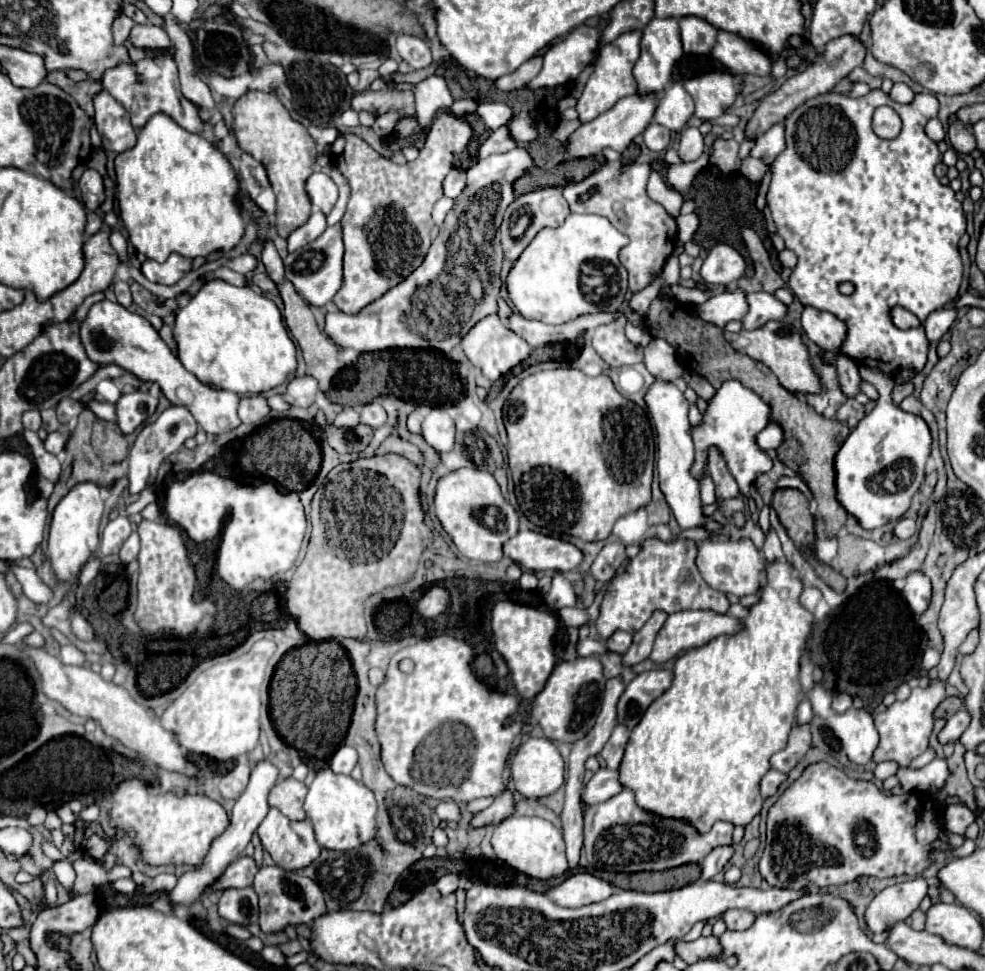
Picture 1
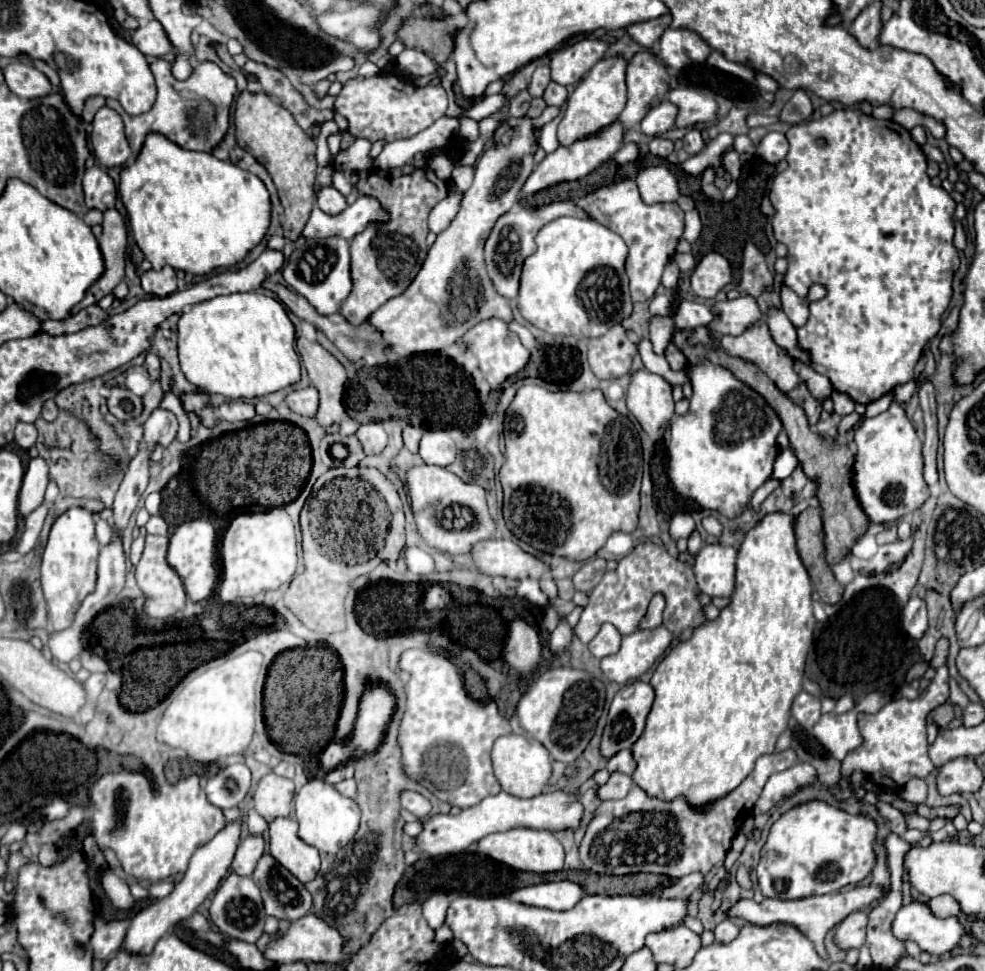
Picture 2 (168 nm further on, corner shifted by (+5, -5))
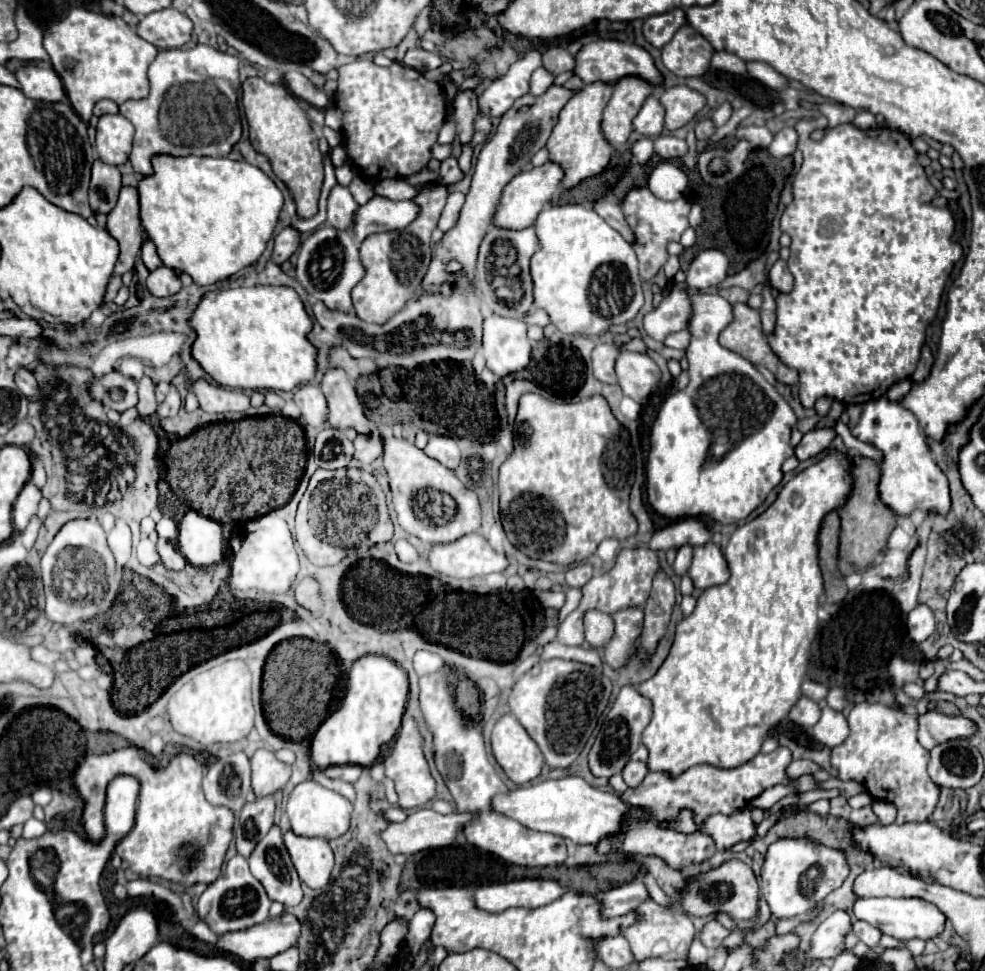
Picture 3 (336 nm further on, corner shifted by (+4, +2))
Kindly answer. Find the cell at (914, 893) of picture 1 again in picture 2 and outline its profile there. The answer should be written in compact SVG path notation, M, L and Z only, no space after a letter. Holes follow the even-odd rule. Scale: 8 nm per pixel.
M855 911L849 917L845 917L835 933L835 941L843 947L843 949L851 949L851 947L861 947L865 945L865 925L869 921L867 911Z

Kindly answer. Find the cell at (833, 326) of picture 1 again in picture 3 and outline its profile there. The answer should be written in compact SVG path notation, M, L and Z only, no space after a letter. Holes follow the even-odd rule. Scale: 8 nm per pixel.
M778 258L774 262L772 270L770 270L770 284L772 284L772 288L776 288L780 292L790 292L792 284L794 284L794 278L788 272L788 266L786 266L786 262L782 258Z

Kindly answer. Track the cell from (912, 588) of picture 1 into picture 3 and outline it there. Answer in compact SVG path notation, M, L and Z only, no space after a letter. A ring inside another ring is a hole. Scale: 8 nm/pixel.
M924 604L916 606L906 618L906 628L908 628L908 636L916 644L924 642L934 632L934 614L932 614L932 610Z

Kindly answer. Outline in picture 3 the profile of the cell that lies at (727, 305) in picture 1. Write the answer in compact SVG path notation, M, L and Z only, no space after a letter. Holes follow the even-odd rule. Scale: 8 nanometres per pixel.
M670 290L658 308L652 308L644 314L644 330L650 338L662 342L668 334L680 332L688 326L688 318L692 314L690 298L684 290Z

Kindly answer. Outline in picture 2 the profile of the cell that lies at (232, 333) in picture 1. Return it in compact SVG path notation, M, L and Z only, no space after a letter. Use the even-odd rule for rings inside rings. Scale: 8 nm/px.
M257 291L219 295L193 305L177 323L177 349L185 379L207 393L219 393L227 399L265 397L283 387L295 385L301 377L301 365L295 353L295 327L289 321L285 307L275 297Z

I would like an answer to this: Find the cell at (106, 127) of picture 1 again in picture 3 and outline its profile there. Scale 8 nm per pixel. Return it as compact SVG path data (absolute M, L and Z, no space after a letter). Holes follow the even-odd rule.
M122 114L100 116L96 126L96 150L102 162L120 166L128 160L132 150L134 126Z

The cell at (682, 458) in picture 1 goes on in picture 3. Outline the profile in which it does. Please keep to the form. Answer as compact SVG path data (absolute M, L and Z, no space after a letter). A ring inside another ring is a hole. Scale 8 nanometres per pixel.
M620 352L616 358L616 376L626 396L638 404L646 404L648 396L658 388L660 368L648 354Z

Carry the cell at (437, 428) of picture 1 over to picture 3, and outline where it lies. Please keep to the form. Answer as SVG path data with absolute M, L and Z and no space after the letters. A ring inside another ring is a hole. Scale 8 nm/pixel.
M432 436L428 446L424 448L424 452L450 470L456 470L460 464L460 448L458 448L458 442L454 438Z

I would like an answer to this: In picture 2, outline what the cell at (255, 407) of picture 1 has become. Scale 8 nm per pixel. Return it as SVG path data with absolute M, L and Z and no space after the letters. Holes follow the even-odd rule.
M229 401L219 407L219 417L225 421L251 421L255 417L255 405L249 401Z

